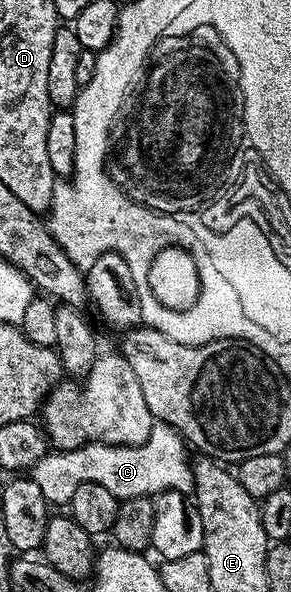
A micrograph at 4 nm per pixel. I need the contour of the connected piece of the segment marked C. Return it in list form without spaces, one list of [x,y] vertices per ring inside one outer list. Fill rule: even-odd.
[[[152,424],[149,439],[140,445],[104,445],[92,441],[79,449],[48,451],[29,470],[31,480],[41,487],[41,495],[52,506],[70,506],[73,491],[81,483],[101,483],[115,497],[151,497],[169,491],[190,494],[195,488],[195,471],[192,458],[187,458],[189,446],[172,425]]]

